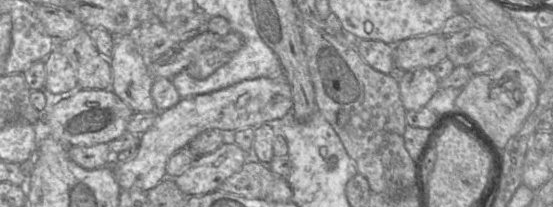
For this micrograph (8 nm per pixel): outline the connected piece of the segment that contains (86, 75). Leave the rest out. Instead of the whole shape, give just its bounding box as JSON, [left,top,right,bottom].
[56,28,111,90]

